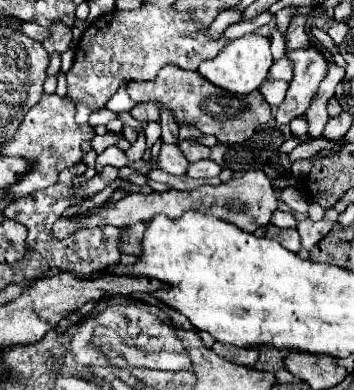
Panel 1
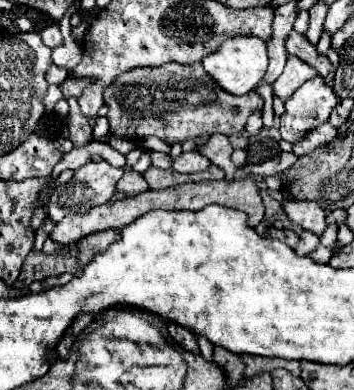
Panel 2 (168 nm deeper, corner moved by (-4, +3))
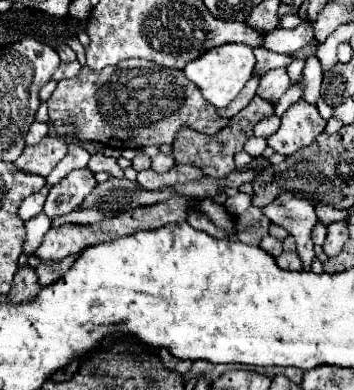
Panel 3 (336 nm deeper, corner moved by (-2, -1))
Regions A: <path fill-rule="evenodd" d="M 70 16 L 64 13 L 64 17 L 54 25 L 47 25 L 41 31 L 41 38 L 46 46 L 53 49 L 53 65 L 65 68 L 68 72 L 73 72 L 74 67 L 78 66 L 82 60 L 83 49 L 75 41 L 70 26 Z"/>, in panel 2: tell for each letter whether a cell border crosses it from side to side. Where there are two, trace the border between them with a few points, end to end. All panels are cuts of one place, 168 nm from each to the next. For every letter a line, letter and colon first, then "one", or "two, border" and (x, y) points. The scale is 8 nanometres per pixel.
A: two, border (57, 22), (62, 36), (62, 43), (52, 48)

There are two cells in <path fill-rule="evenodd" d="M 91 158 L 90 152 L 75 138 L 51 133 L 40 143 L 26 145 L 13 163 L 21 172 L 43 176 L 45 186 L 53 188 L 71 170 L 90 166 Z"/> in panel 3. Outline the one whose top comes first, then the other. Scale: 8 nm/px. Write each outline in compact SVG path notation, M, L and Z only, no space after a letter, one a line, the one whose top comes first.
M51 133L42 138L40 143L26 145L22 154L13 162L17 170L28 174L37 174L45 179L53 168L68 153L68 138L57 137Z
M68 138L68 153L65 158L62 159L49 176L45 179L47 188L53 188L59 180L65 178L71 170L85 168L90 166L92 156L82 143L77 141L75 138Z

